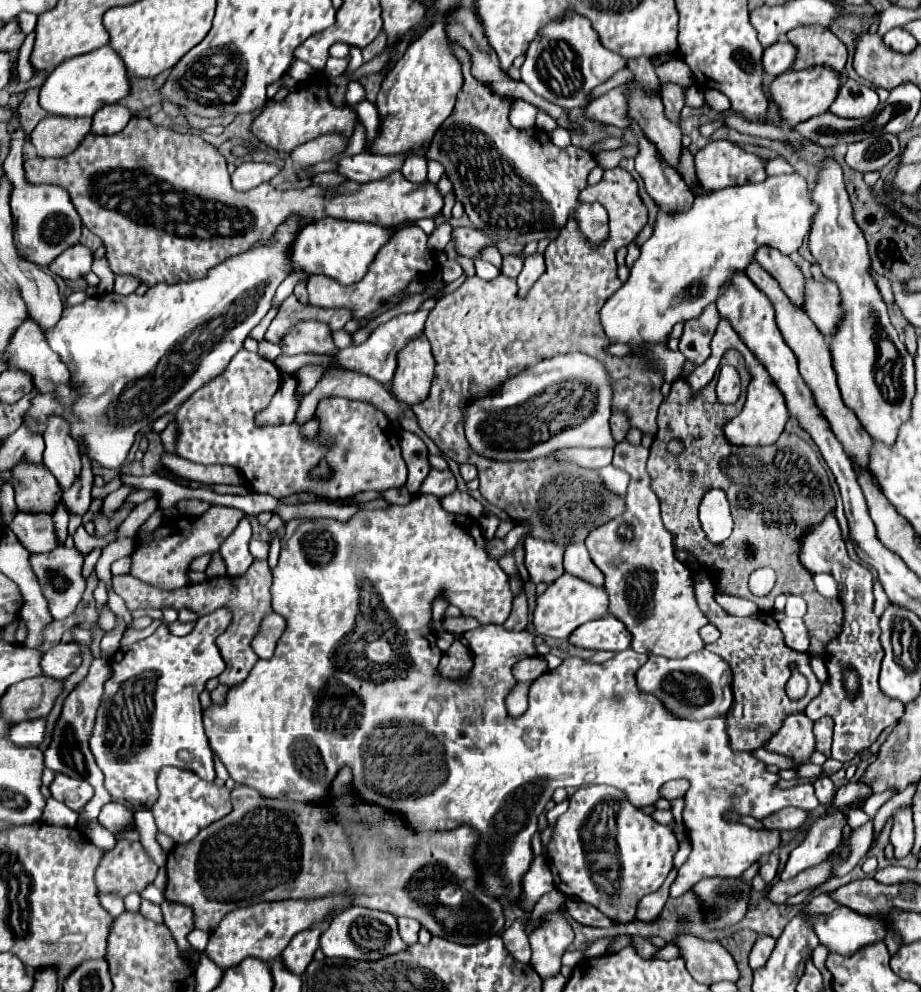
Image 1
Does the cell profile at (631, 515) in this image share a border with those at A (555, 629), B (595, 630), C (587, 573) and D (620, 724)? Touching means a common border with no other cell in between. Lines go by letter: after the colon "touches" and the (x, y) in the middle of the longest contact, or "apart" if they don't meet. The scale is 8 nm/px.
A: touches (608, 598)
B: touches (623, 625)
C: touches (595, 563)
D: touches (639, 652)

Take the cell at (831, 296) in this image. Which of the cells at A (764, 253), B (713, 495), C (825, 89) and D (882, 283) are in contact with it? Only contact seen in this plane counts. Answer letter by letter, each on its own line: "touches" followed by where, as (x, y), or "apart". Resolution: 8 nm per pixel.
A: touches (804, 294)
B: apart
C: apart
D: apart

